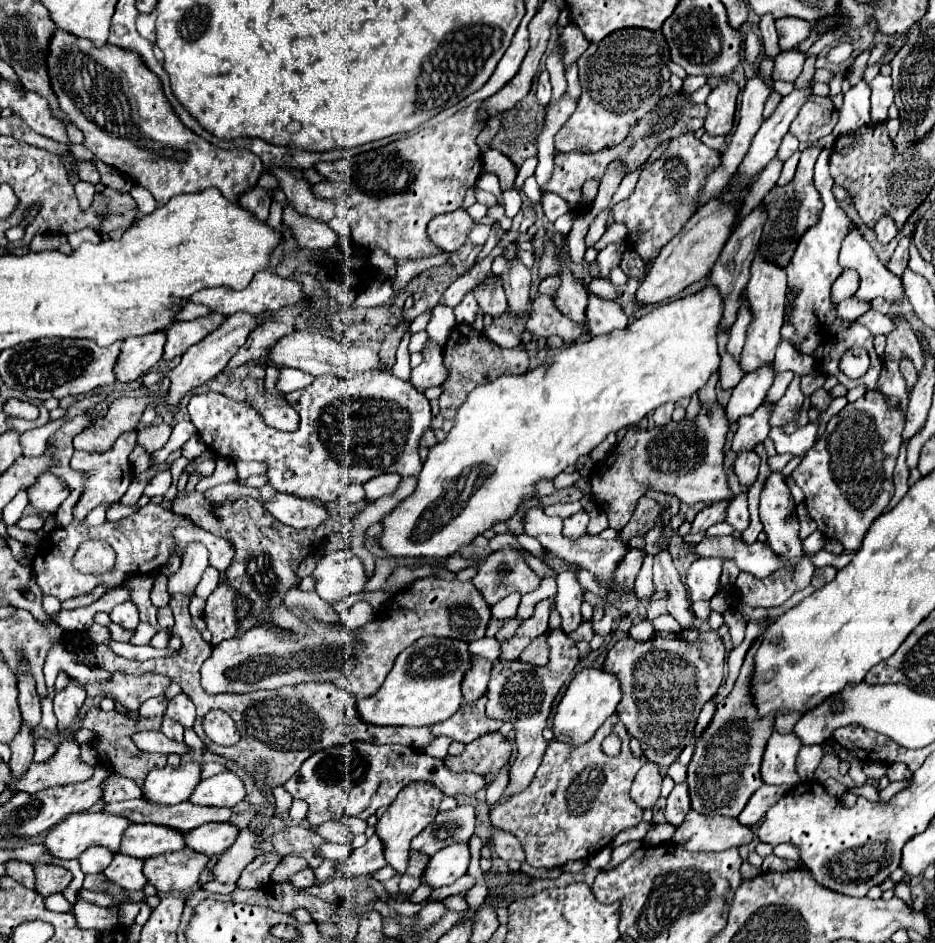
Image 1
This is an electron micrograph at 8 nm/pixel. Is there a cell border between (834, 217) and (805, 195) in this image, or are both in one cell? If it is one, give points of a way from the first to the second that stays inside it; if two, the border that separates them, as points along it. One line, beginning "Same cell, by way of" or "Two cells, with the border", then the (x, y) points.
Two cells, with the border (799, 240), (807, 228), (813, 227), (817, 223), (823, 209), (820, 194), (814, 185), (814, 167), (817, 165), (816, 161), (818, 158)

